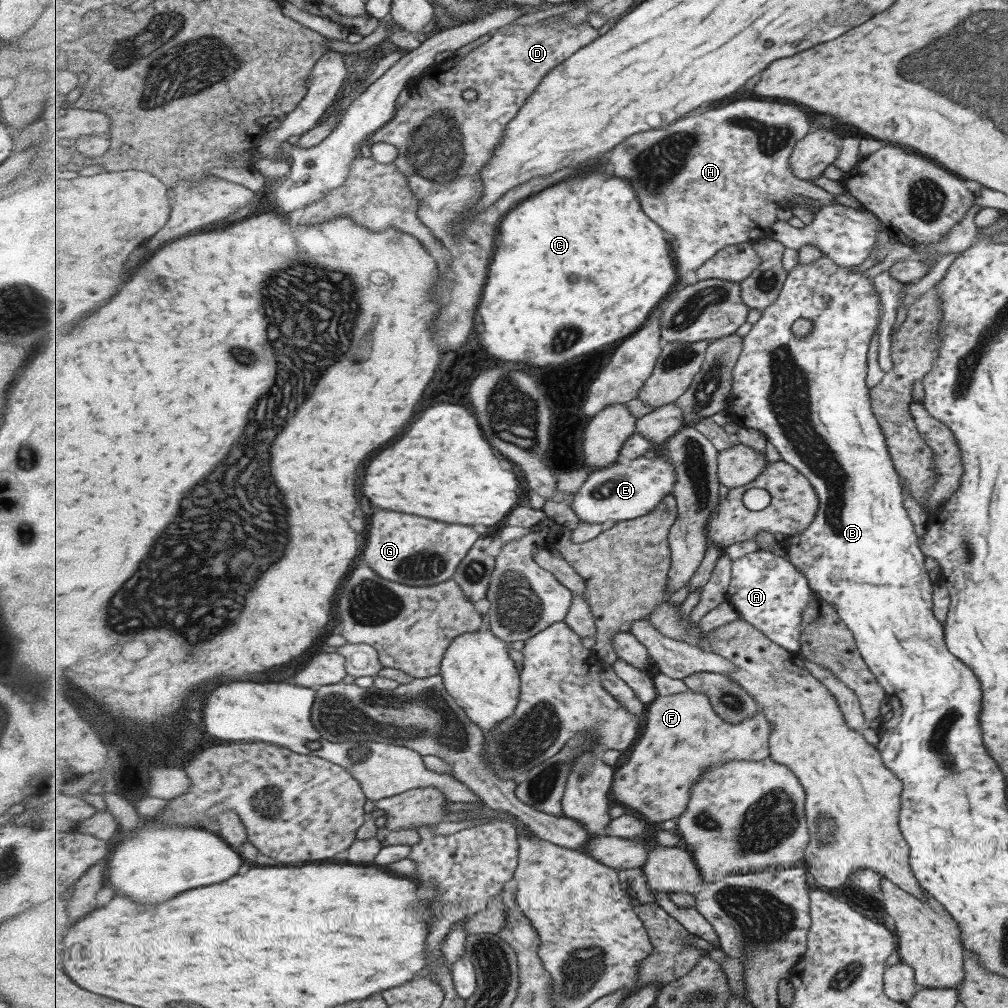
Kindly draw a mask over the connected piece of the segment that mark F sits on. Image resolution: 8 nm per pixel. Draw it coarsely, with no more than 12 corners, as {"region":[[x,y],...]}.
{"region":[[705,693],[661,695],[613,803],[679,817],[716,765],[771,757],[763,711],[725,721]]}

